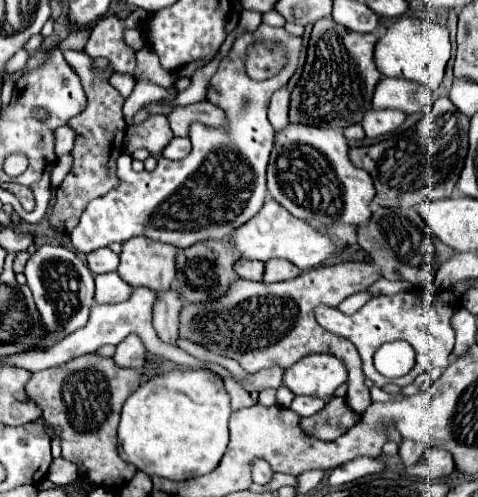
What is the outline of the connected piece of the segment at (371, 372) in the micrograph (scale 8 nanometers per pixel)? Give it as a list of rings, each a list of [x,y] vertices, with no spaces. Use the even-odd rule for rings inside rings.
[[[409,292],[404,294],[404,298],[403,293],[371,297],[353,315],[345,315],[345,313],[340,312],[336,307],[320,305],[315,309],[315,317],[317,317],[317,323],[321,323],[327,331],[331,331],[331,333],[335,333],[339,337],[349,339],[357,347],[357,351],[361,355],[361,361],[363,361],[363,373],[377,387],[383,387],[387,383],[395,383],[395,385],[405,387],[405,385],[413,383],[413,379],[419,373],[431,371],[435,367],[445,369],[449,365],[449,355],[453,351],[453,345],[455,345],[455,329],[451,325],[451,319],[453,319],[453,313],[455,313],[455,305],[459,301],[457,295],[453,293],[453,303],[449,303],[447,307],[423,307],[420,298],[417,297],[412,294],[410,296]],[[397,339],[403,339],[403,341],[411,343],[411,347],[417,353],[417,359],[415,359],[413,369],[405,377],[389,379],[389,377],[383,377],[381,373],[377,373],[377,369],[373,367],[373,353],[383,343],[397,341]]]

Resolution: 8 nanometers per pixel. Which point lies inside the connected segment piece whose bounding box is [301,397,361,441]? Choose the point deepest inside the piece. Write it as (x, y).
(336, 417)

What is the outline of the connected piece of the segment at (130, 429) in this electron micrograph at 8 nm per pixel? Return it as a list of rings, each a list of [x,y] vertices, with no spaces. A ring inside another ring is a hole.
[[[173,369],[169,373],[161,373],[145,381],[123,405],[119,431],[117,431],[117,453],[127,461],[133,463],[139,471],[151,475],[159,475],[171,481],[185,481],[193,477],[201,477],[211,473],[229,441],[229,423],[231,407],[229,395],[223,387],[223,379],[207,369]]]

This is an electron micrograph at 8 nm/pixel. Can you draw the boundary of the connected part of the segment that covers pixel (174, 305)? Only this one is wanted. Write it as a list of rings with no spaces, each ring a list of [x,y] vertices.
[[[175,289],[157,293],[157,309],[153,313],[153,327],[163,343],[177,345],[179,339],[179,313],[183,301]]]

